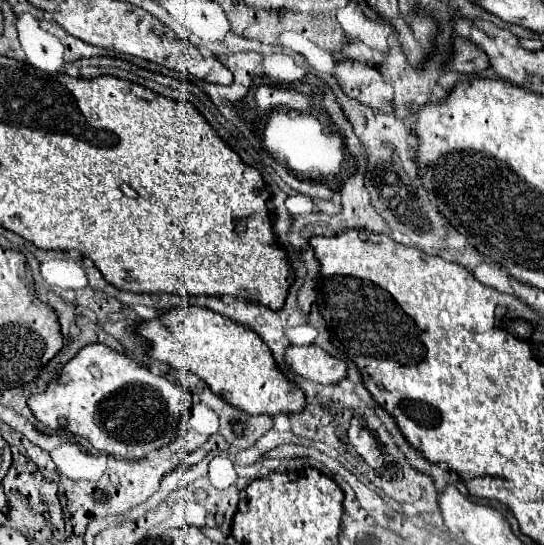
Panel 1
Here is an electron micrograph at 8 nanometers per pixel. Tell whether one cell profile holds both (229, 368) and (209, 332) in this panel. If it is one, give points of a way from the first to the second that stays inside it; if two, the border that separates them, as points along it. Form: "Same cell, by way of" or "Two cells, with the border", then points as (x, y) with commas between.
Same cell, by way of (216, 352)

